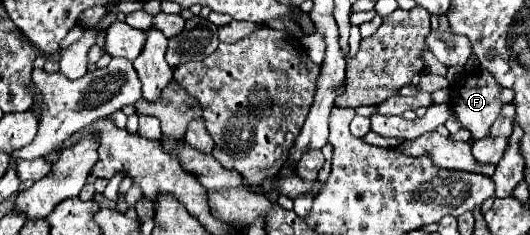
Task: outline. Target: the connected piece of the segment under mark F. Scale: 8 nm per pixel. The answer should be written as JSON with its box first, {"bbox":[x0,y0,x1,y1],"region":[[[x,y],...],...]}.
{"bbox":[452,71,514,141],"region":[[[488,71],[466,75],[464,79],[457,81],[456,85],[452,87],[452,91],[453,97],[456,93],[456,99],[452,99],[452,103],[454,103],[454,105],[452,105],[452,111],[454,111],[454,115],[460,119],[462,127],[472,133],[472,139],[474,139],[474,141],[490,135],[490,127],[492,127],[492,123],[496,121],[496,117],[500,115],[502,105],[504,105],[504,103],[510,103],[510,97],[514,97],[514,91],[498,85],[496,79],[494,79]]]}

